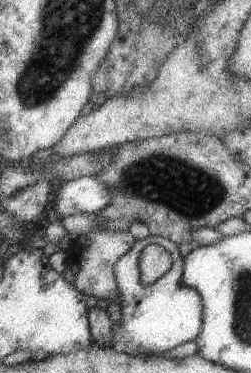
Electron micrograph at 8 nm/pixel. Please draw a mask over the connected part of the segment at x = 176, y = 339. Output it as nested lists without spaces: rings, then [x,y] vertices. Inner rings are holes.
[[[148,237],[144,241],[138,241],[134,245],[134,249],[130,253],[126,253],[118,265],[116,265],[116,277],[118,277],[118,285],[120,285],[120,293],[122,293],[122,301],[120,301],[120,307],[122,307],[122,319],[120,323],[114,325],[114,331],[112,331],[112,337],[114,341],[110,343],[112,349],[116,351],[124,351],[128,355],[134,355],[134,357],[160,357],[160,355],[166,355],[170,353],[172,349],[184,345],[184,343],[192,343],[200,337],[200,333],[204,331],[204,323],[206,323],[206,301],[202,297],[202,293],[190,285],[186,285],[186,259],[182,257],[180,253],[180,247],[178,243],[174,243],[172,239],[166,239],[166,237]],[[150,245],[162,245],[166,247],[172,257],[174,257],[174,267],[162,277],[158,279],[156,283],[148,285],[144,283],[142,279],[142,267],[140,267],[140,259],[142,259],[142,251]]]

